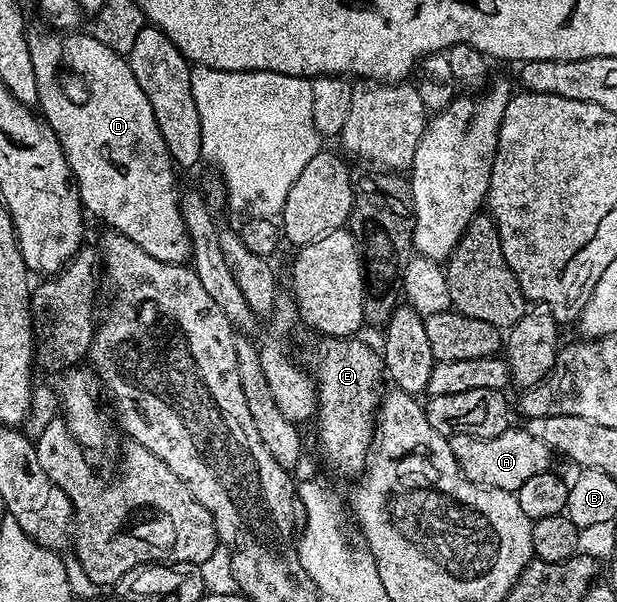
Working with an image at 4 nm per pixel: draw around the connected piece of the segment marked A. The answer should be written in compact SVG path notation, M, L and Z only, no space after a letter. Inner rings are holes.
M525 427L505 429L495 437L473 437L472 435L452 435L449 439L452 455L460 471L469 481L484 487L496 487L509 493L517 493L532 475L551 472L551 449L540 439L528 435Z

